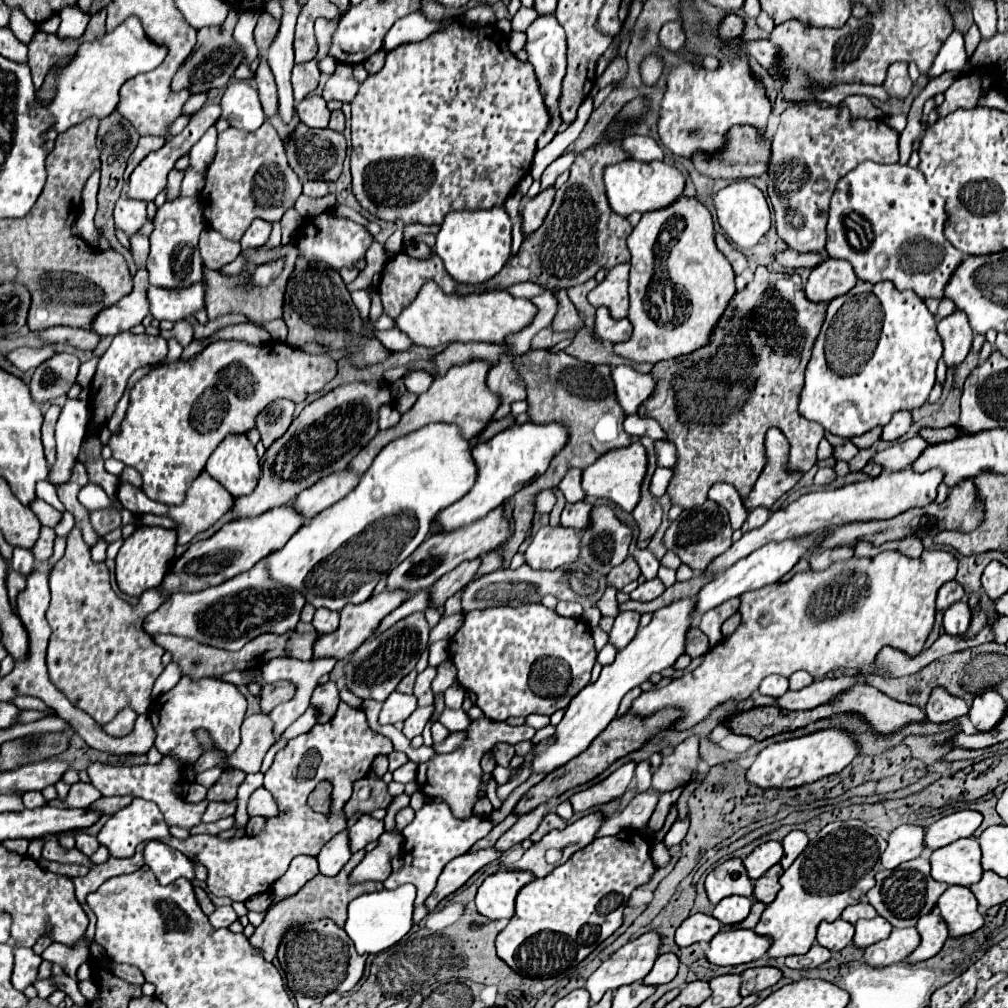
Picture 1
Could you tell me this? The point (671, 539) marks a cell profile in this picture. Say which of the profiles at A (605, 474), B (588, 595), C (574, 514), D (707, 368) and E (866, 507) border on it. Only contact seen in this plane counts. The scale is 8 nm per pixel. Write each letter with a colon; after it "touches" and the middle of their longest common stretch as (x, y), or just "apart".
A: apart
B: apart
C: apart
D: touches (697, 506)
E: touches (715, 556)

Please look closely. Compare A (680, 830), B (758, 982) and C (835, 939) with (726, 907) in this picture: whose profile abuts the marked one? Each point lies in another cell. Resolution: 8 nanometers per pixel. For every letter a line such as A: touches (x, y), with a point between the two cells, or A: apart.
A: apart
B: apart
C: apart

